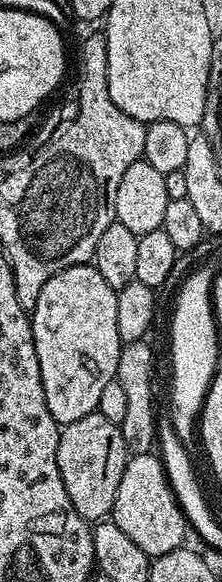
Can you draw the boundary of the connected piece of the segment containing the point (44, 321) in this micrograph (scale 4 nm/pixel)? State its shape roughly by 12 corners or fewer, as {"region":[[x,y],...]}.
{"region":[[95,265],[46,280],[30,307],[46,408],[97,413],[121,341]]}

